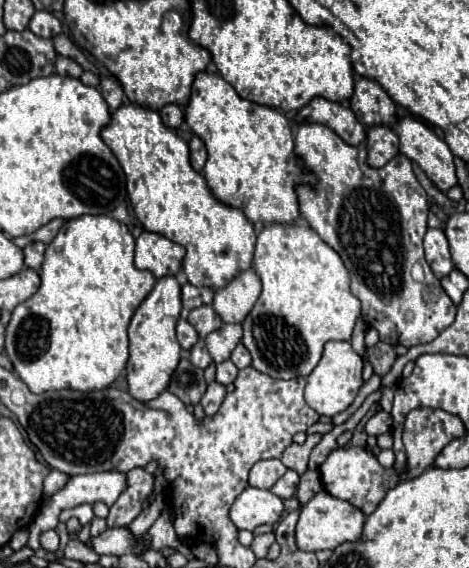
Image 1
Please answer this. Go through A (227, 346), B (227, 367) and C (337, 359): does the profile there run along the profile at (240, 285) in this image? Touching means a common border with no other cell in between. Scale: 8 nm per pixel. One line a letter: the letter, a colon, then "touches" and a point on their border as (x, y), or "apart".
A: touches (232, 322)
B: apart
C: apart

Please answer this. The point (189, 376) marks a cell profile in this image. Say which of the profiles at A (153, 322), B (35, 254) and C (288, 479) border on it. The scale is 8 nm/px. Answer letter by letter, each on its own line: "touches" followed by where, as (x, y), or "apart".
A: touches (173, 371)
B: apart
C: apart

